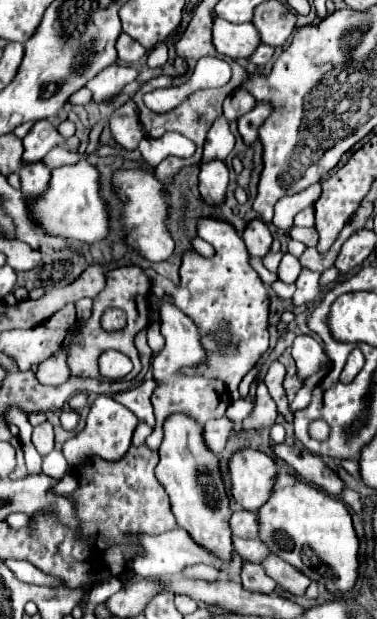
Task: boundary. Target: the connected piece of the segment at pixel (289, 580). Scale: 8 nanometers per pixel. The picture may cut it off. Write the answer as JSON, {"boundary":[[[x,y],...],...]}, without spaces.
{"boundary":[[[269,553],[269,557],[261,563],[263,569],[267,571],[267,575],[271,575],[285,591],[293,593],[293,595],[305,595],[305,589],[309,587],[309,579],[307,575],[303,575],[301,571],[297,571],[295,567],[287,565],[283,559],[279,559],[275,553]]]}

